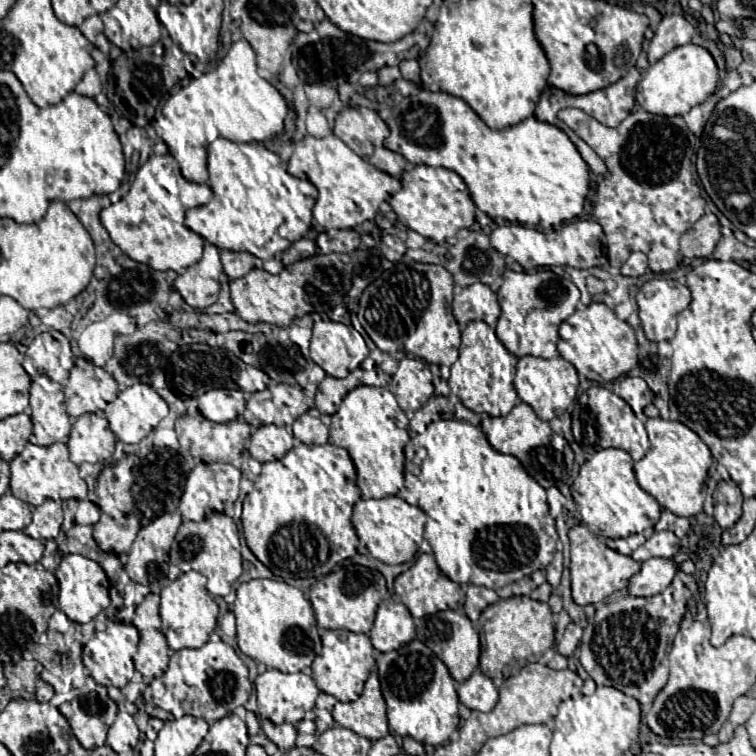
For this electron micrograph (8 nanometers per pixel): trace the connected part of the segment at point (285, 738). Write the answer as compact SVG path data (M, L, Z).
M262 720L262 730L282 750L292 750L296 746L298 730L294 724L274 724L270 720Z

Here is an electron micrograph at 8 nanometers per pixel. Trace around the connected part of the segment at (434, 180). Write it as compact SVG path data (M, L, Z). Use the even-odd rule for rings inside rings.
M424 164L410 166L402 174L402 190L394 194L388 202L396 212L400 224L434 242L444 242L460 228L470 228L474 224L476 206L468 194L468 188L464 180L448 168L432 168Z

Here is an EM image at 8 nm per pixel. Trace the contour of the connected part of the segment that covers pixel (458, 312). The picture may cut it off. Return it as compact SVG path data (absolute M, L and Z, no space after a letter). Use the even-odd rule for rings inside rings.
M480 282L466 286L460 294L456 294L450 307L454 310L454 318L458 320L458 324L481 320L495 328L500 316L500 304L496 293Z

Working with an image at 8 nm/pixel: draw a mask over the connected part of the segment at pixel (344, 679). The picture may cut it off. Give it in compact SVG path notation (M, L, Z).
M326 630L322 636L322 646L322 654L312 662L312 678L316 680L316 686L340 702L352 702L362 694L366 678L376 667L375 650L370 638L350 630Z

